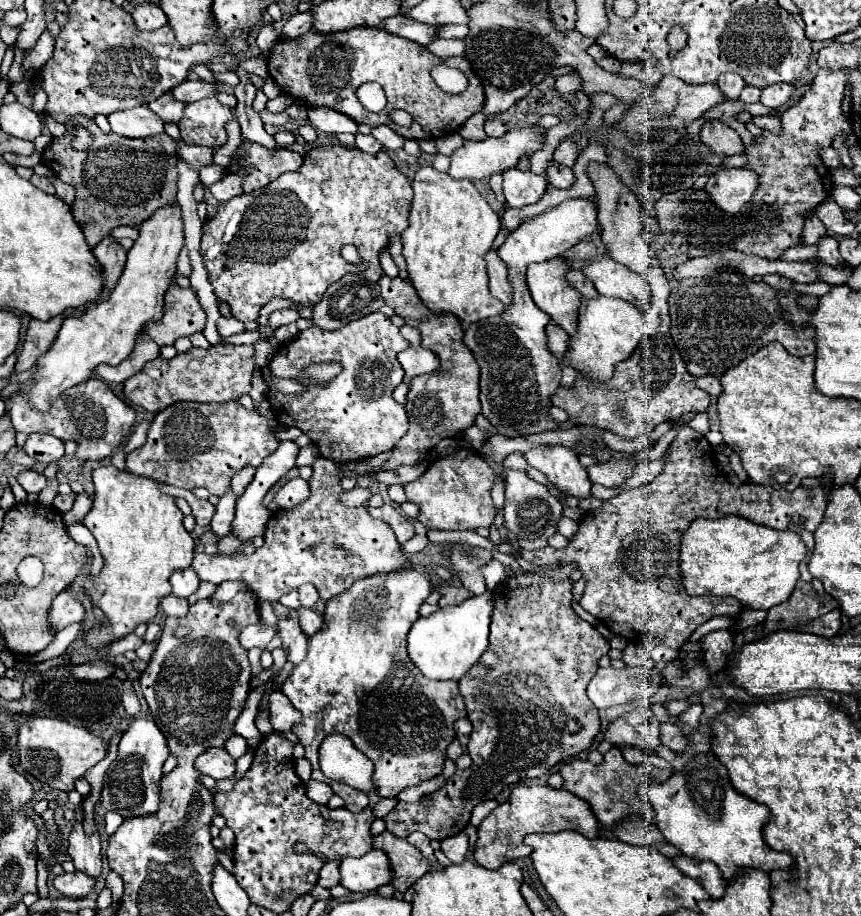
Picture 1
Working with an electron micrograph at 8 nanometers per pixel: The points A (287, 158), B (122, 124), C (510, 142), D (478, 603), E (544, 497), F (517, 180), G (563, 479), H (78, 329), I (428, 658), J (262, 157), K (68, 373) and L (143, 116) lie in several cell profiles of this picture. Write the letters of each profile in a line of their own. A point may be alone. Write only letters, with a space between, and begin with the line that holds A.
A J
B L
C
D I
E
F
G
H K

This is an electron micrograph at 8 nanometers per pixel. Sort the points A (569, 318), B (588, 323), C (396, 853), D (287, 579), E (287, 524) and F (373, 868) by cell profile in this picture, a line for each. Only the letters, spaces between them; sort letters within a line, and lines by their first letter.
A
B
C
D E
F

